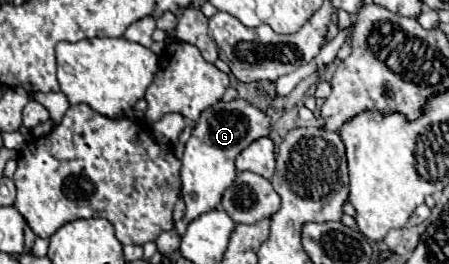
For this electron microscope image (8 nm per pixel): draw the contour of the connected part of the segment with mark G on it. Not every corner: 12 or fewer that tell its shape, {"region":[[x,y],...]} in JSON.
{"region":[[242,98],[200,114],[182,156],[186,202],[176,232],[214,210],[236,156],[270,136],[270,116]]}

